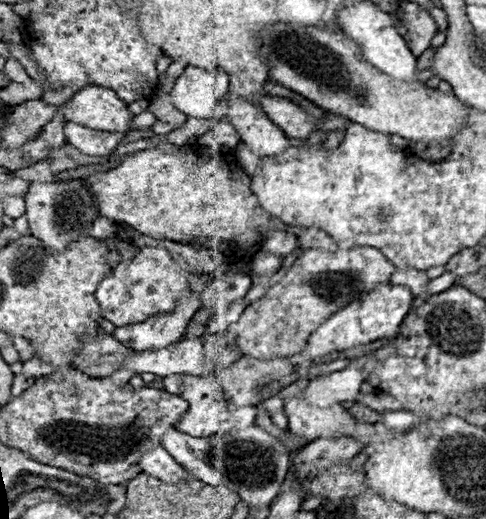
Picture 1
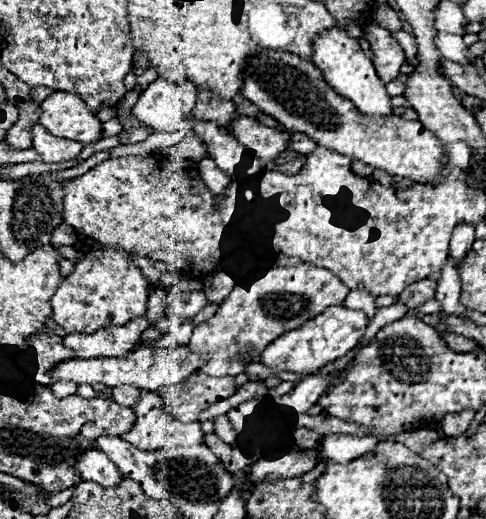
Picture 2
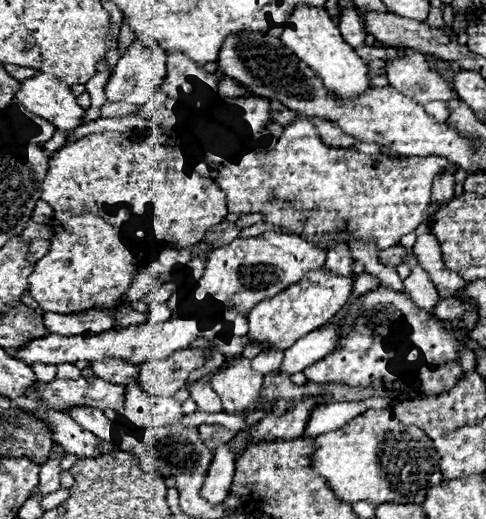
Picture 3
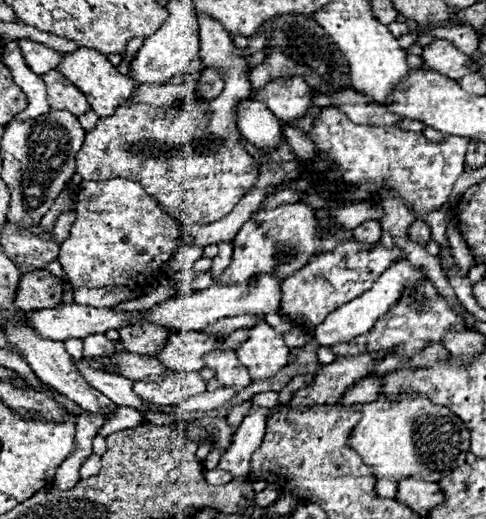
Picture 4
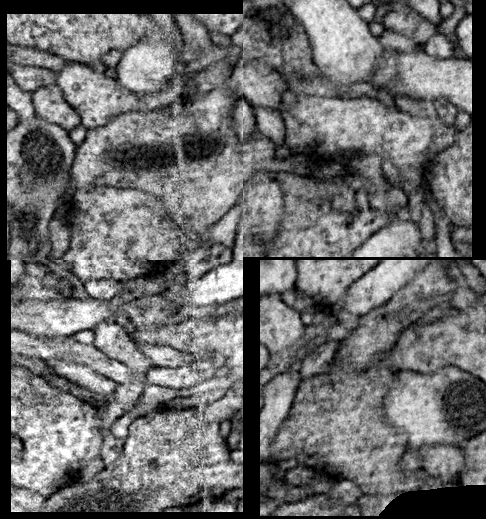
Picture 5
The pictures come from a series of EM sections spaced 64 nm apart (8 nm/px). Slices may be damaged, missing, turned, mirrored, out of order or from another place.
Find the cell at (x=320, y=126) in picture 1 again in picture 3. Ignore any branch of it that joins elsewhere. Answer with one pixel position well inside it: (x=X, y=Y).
(x=281, y=115)

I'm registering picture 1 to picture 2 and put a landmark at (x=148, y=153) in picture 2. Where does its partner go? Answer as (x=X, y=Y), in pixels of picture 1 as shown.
(x=184, y=140)

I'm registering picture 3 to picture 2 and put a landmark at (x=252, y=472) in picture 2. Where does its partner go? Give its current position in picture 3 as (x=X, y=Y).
(x=240, y=444)

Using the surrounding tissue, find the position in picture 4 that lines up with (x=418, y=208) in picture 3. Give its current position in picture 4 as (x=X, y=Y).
(x=452, y=186)

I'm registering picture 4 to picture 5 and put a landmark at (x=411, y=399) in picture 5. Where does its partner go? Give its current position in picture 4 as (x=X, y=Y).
(x=386, y=429)

